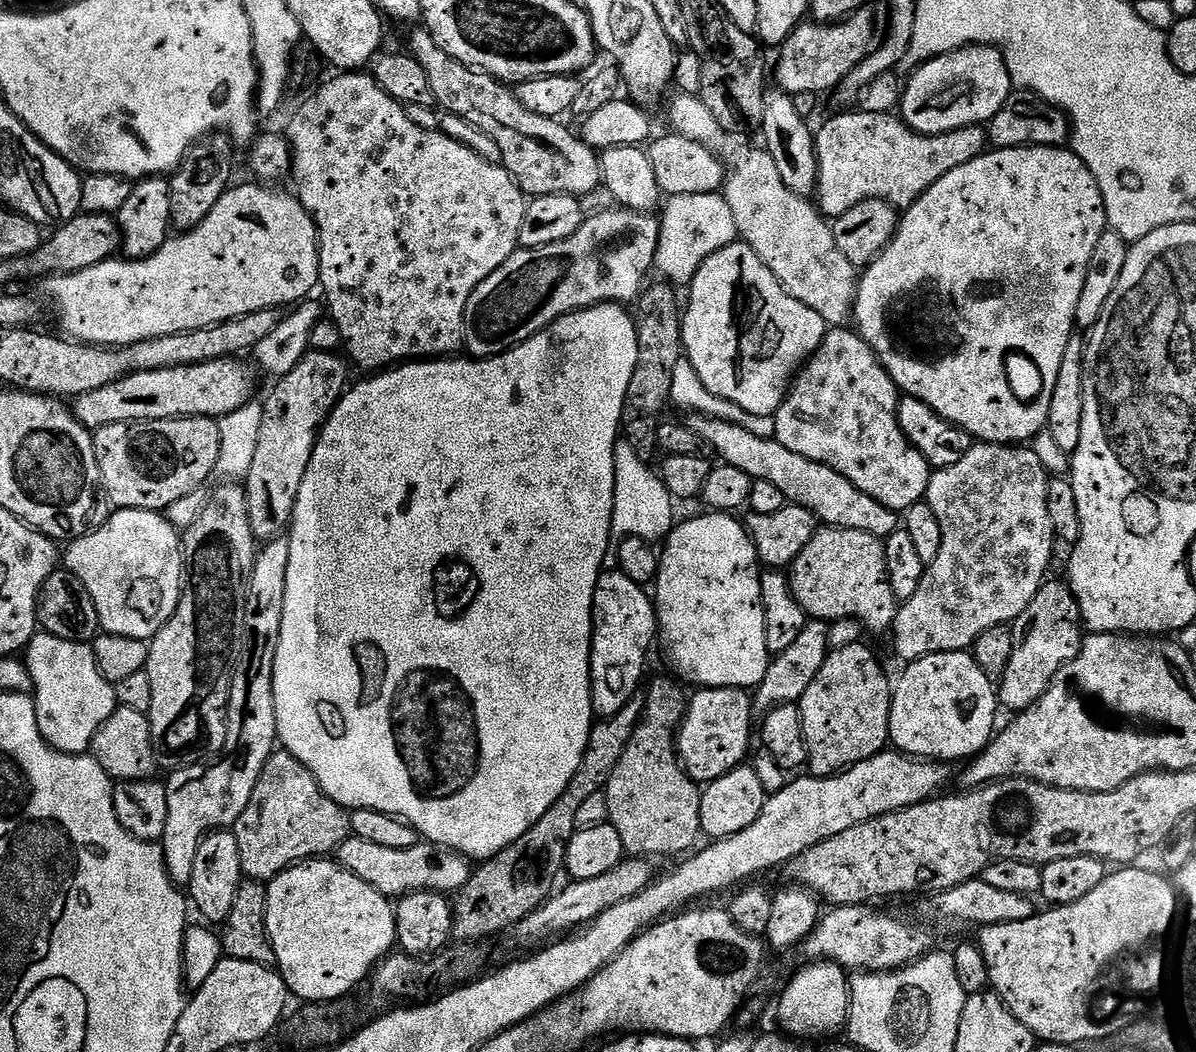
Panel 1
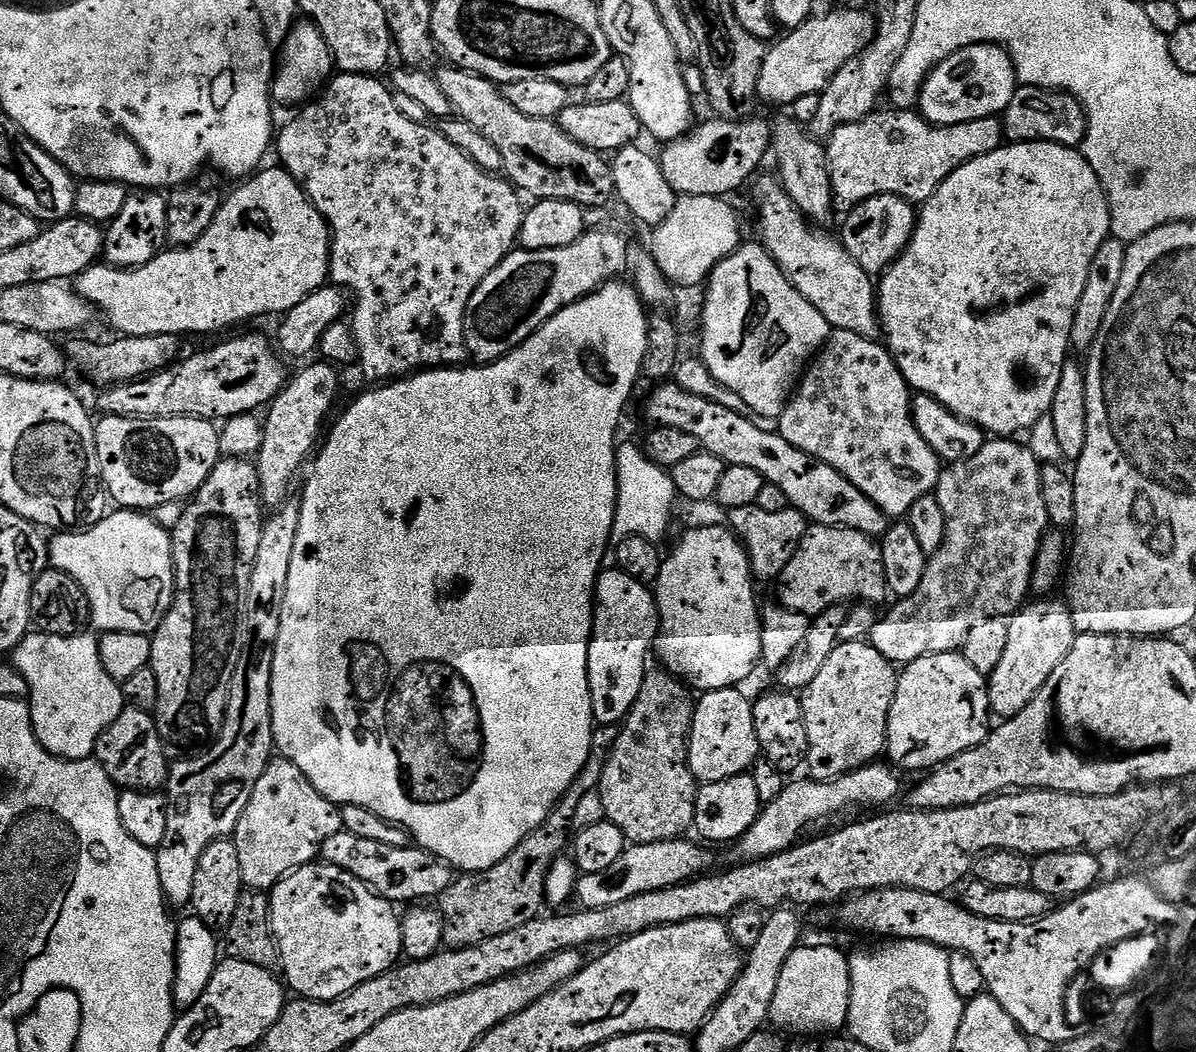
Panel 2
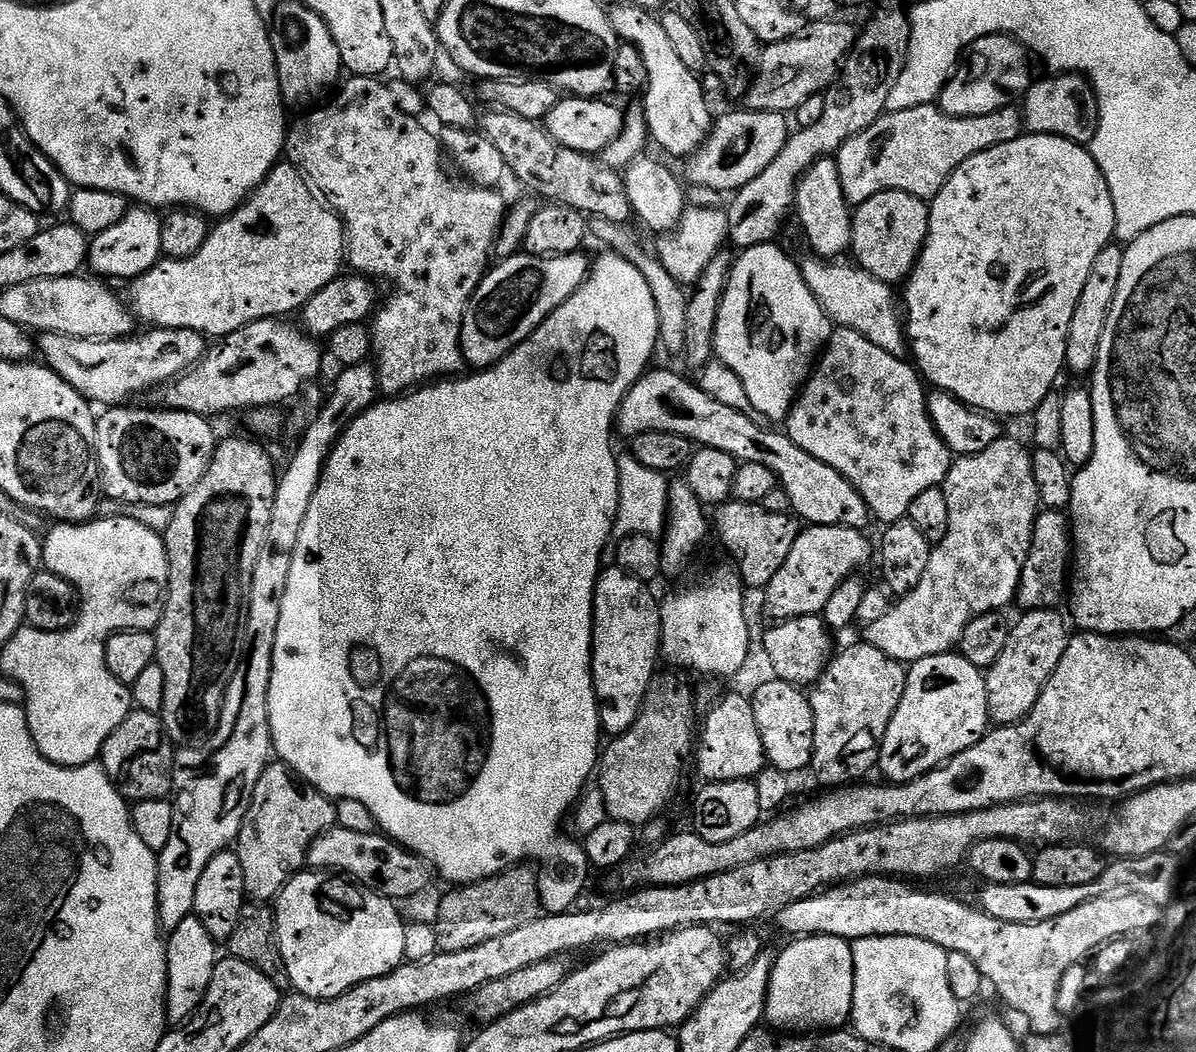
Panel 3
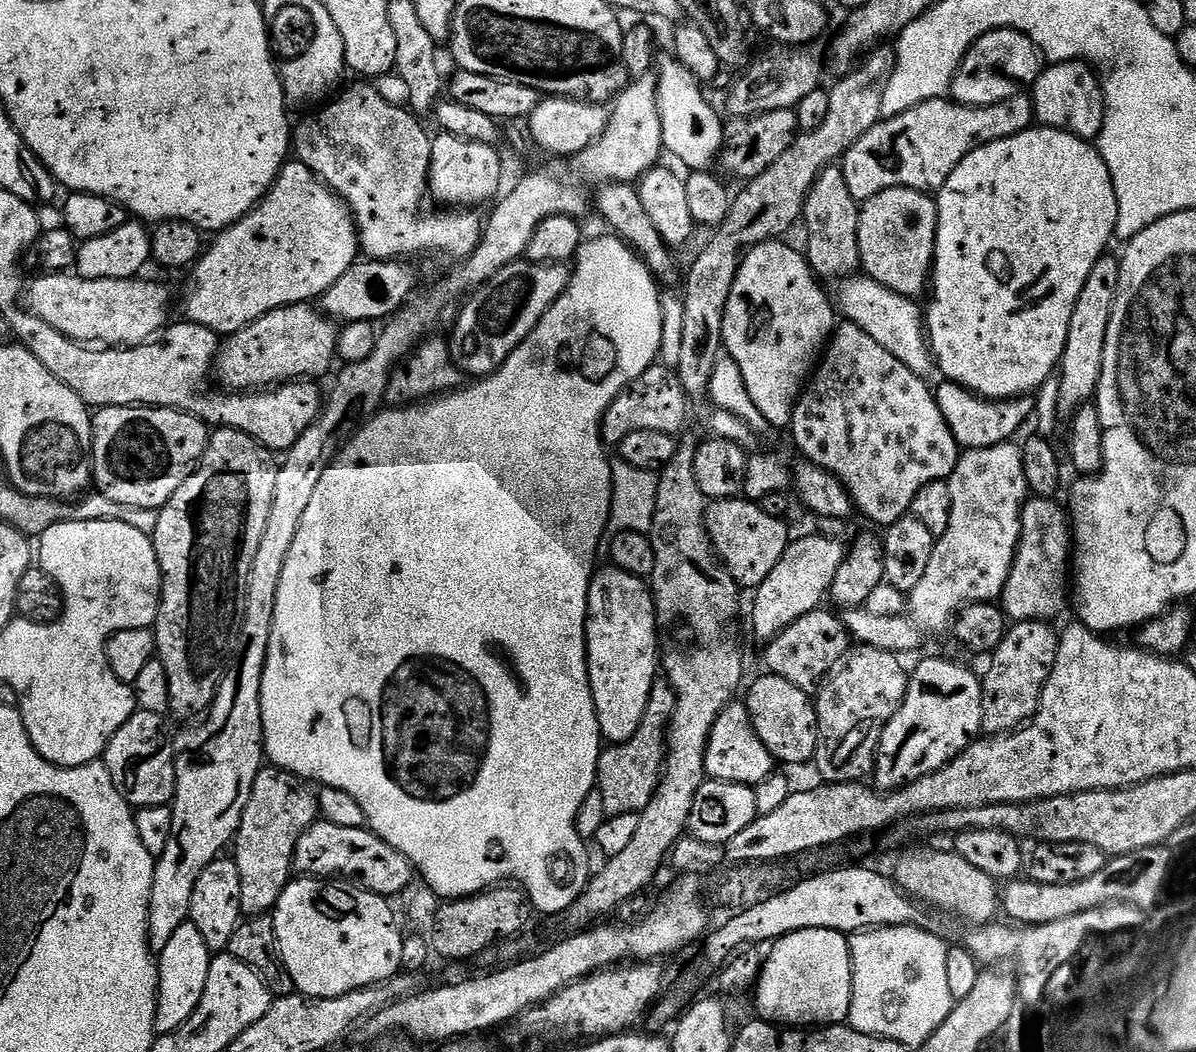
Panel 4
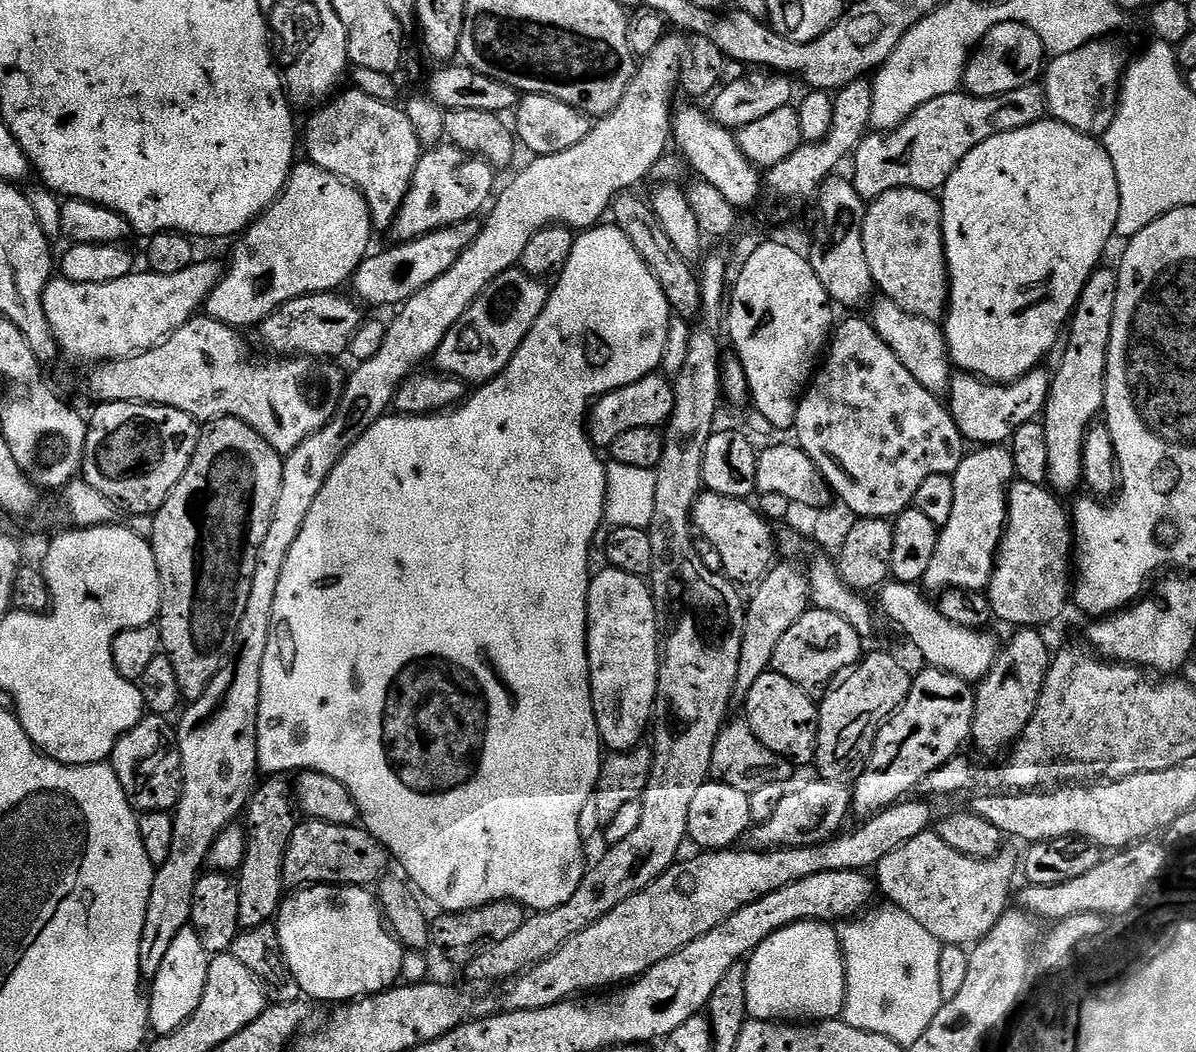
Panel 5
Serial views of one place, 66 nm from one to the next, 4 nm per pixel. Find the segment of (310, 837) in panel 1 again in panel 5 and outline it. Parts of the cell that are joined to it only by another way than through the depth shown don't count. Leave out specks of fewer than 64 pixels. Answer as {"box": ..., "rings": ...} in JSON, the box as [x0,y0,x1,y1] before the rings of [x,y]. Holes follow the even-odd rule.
{"box":[236,774,298,929],"rings":[[[280,774],[261,779],[248,799],[248,841],[244,844],[244,861],[240,864],[240,876],[236,880],[241,929],[273,923],[286,892],[284,859],[298,823],[298,808],[294,803],[293,785],[284,780],[287,779]]]}

